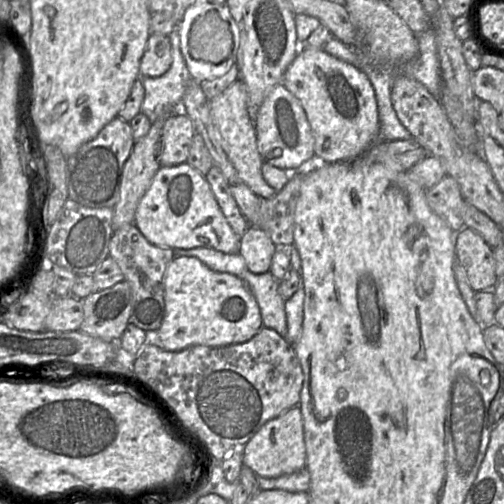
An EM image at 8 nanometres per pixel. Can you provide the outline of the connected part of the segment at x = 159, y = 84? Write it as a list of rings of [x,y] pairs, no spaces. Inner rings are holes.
[[[175,28],[169,34],[169,39],[171,42],[172,55],[172,64],[169,70],[159,77],[141,77],[141,82],[143,83],[145,89],[144,100],[141,105],[141,112],[149,118],[151,124],[162,115],[173,115],[177,111],[181,110],[183,95],[189,80],[192,79],[186,68],[185,60],[181,53],[180,39],[177,28]]]

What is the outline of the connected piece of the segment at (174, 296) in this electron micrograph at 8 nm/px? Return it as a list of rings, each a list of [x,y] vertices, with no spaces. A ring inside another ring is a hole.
[[[192,256],[174,257],[164,275],[164,316],[157,330],[159,346],[166,351],[181,351],[191,346],[220,347],[249,341],[262,328],[254,295],[246,283],[230,273],[209,269]]]

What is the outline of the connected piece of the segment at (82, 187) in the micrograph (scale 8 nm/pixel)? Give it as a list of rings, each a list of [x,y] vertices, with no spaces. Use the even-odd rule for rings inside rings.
[[[116,117],[105,125],[94,139],[66,158],[67,199],[88,208],[113,208],[119,199],[122,170],[134,143],[129,122]]]

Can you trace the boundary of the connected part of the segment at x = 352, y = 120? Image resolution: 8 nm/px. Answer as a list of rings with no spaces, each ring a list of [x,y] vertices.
[[[298,45],[298,48],[300,49],[300,52],[296,55],[292,63],[286,69],[281,84],[300,101],[305,111],[314,137],[314,157],[317,157],[326,163],[353,160],[354,158],[366,152],[376,142],[380,141],[380,122],[378,118],[377,102],[374,89],[365,74],[352,64],[335,58],[321,49],[304,48],[303,45]]]

